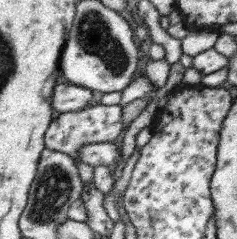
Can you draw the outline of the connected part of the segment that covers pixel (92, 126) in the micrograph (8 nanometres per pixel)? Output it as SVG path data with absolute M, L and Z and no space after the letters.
M102 105L84 107L82 110L60 113L52 119L43 135L43 146L46 149L68 154L74 161L81 179L82 185L92 182L92 165L86 165L77 159L77 149L86 144L112 143L122 127L121 107L117 105Z

